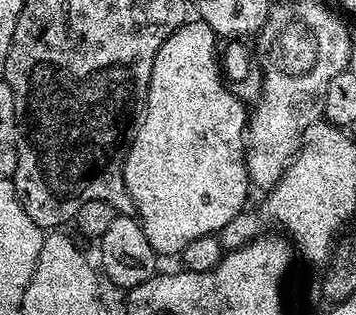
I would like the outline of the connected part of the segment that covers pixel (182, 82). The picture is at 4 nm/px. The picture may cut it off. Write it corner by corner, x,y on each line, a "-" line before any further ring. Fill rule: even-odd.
189,19
165,40
163,47
159,47
159,51
155,55
155,63
151,67
151,83
145,100
143,116
138,124
137,132
133,134
133,143
125,153
125,186
133,200
136,216
147,235
147,243
151,243
151,247
158,255
165,255
165,253
179,255
187,247
187,243
192,243
194,239
199,239
208,233
220,234
221,229
227,227
227,223
231,223
231,219
238,217
246,208
245,200
249,197
249,189
251,190
249,165
245,162
247,105
223,80
223,69
219,64
219,57
217,61
217,44
219,44
219,38
216,33
211,31
211,27
207,27
207,23
203,23
199,19

